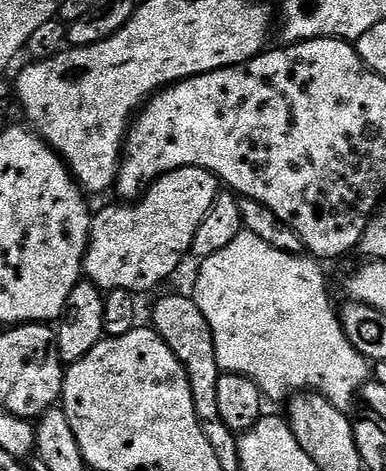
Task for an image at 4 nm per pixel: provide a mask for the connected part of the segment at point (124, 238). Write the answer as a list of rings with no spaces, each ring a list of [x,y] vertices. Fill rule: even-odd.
[[[179,167],[156,180],[139,199],[125,202],[124,207],[104,207],[92,215],[92,228],[88,234],[88,248],[84,254],[87,282],[107,293],[109,291],[152,291],[164,283],[180,267],[180,262],[192,250],[194,233],[202,225],[202,217],[210,213],[214,201],[220,196],[222,184],[214,173],[201,167]]]

